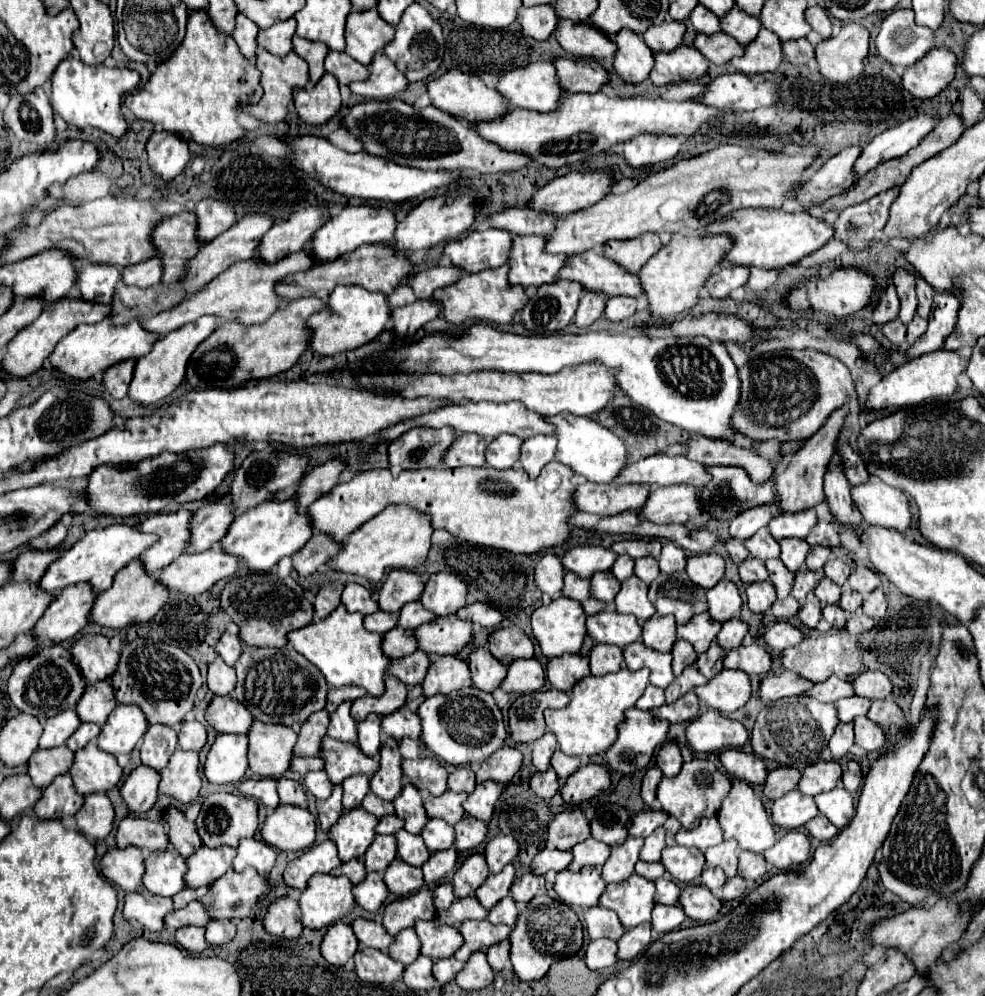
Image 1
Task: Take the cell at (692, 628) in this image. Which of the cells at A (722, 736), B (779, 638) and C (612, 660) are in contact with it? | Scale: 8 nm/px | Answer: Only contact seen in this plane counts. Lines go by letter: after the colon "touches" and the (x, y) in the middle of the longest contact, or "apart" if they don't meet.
A: apart
B: apart
C: apart

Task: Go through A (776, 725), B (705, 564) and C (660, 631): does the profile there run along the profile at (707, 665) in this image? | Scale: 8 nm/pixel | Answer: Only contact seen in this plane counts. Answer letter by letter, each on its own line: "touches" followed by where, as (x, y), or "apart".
A: apart
B: apart
C: apart

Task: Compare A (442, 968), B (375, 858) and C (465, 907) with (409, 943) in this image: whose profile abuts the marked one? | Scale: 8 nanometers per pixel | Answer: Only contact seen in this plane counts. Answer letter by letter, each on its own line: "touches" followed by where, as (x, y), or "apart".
A: apart
B: apart
C: apart

